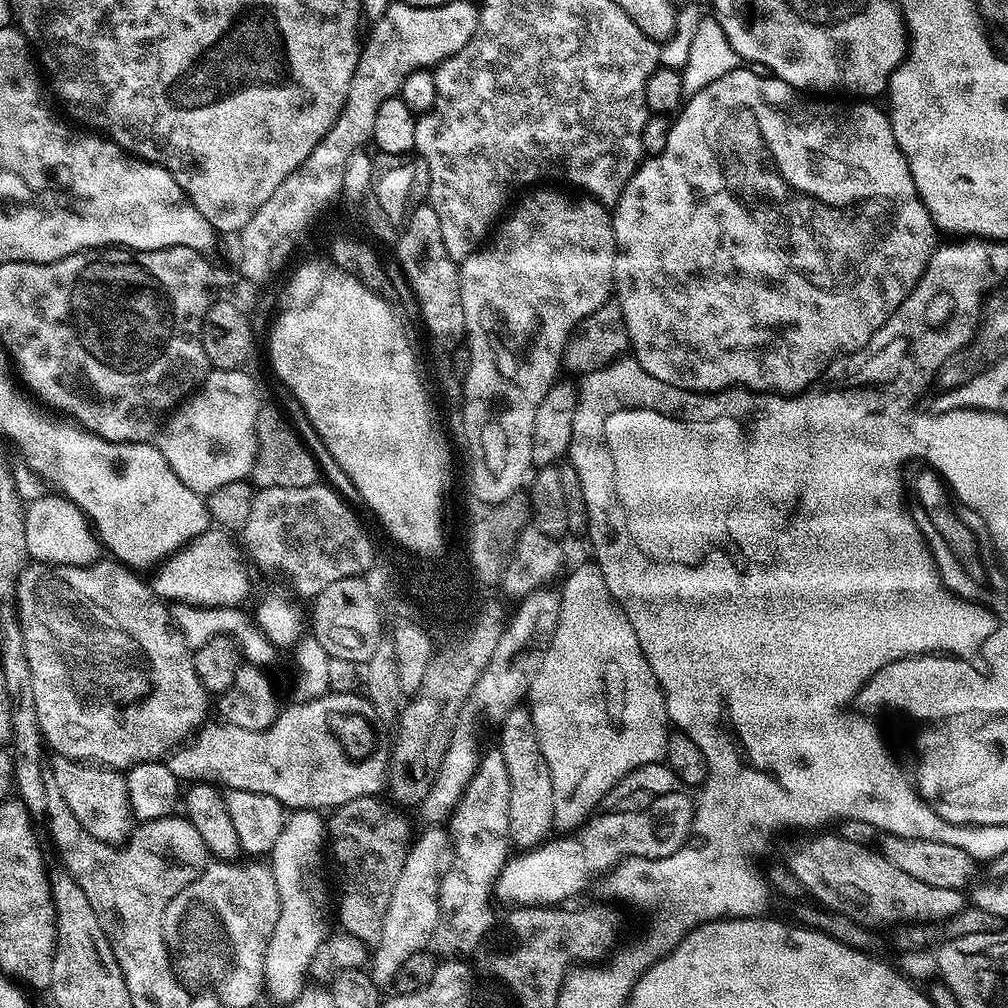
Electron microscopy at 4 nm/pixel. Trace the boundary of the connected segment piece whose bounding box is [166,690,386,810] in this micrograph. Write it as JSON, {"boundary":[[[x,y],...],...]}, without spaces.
{"boundary":[[[329,690],[323,696],[301,699],[297,703],[286,709],[283,707],[274,723],[262,731],[245,730],[223,722],[205,723],[187,744],[169,755],[166,762],[168,769],[183,783],[214,784],[229,791],[250,790],[259,796],[277,798],[281,805],[290,810],[335,810],[346,802],[354,802],[354,798],[376,796],[386,782],[385,765],[381,761],[379,764],[376,758],[352,760],[343,752],[328,725],[328,720],[336,713],[367,713],[369,701],[360,694],[355,696],[352,692]]]}

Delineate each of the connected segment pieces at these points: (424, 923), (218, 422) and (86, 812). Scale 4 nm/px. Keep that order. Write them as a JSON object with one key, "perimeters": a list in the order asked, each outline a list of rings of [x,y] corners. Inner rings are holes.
{"perimeters":[[[[428,826],[423,830],[425,832],[417,840],[415,837],[411,841],[408,856],[402,866],[402,874],[398,874],[398,882],[394,882],[394,894],[390,894],[390,906],[386,906],[380,941],[370,952],[370,975],[378,986],[391,985],[398,970],[402,970],[402,962],[406,962],[410,954],[425,951],[436,935],[438,890],[442,865],[450,848],[450,837],[440,826]]],[[[240,368],[209,371],[204,383],[195,389],[163,421],[162,427],[154,437],[156,449],[166,458],[170,470],[182,483],[197,494],[207,494],[226,486],[226,482],[248,480],[252,475],[252,463],[256,457],[256,423],[262,407],[260,392],[256,389],[256,380],[250,373]]],[[[53,755],[51,759],[50,767],[58,782],[58,790],[62,790],[62,798],[66,798],[66,806],[70,806],[74,818],[78,818],[84,829],[103,844],[123,844],[134,831],[127,779],[111,768],[93,766],[91,763],[71,760],[65,756]]]]}

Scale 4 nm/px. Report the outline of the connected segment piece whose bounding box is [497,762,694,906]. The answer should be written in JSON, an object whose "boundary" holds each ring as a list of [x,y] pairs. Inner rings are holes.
{"boundary":[[[667,763],[635,768],[629,776],[617,780],[609,792],[604,793],[602,807],[589,816],[583,827],[575,833],[576,840],[568,836],[572,834],[564,834],[561,840],[549,838],[537,848],[516,854],[520,856],[513,855],[500,872],[497,893],[512,898],[511,903],[516,906],[560,906],[567,901],[564,900],[567,896],[578,895],[598,872],[611,869],[619,858],[641,856],[647,860],[657,860],[674,854],[689,843],[694,828],[694,800],[688,796],[688,792],[686,785],[668,769]]]}

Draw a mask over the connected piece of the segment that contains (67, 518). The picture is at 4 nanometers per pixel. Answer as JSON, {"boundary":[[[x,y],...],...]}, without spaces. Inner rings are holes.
{"boundary":[[[45,494],[27,503],[26,548],[35,563],[72,565],[82,568],[101,559],[102,545],[91,521],[72,500],[62,494]]]}

